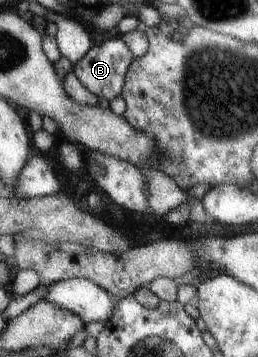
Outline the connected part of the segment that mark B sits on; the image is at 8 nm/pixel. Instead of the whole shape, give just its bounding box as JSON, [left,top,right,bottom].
[72,37,132,102]

